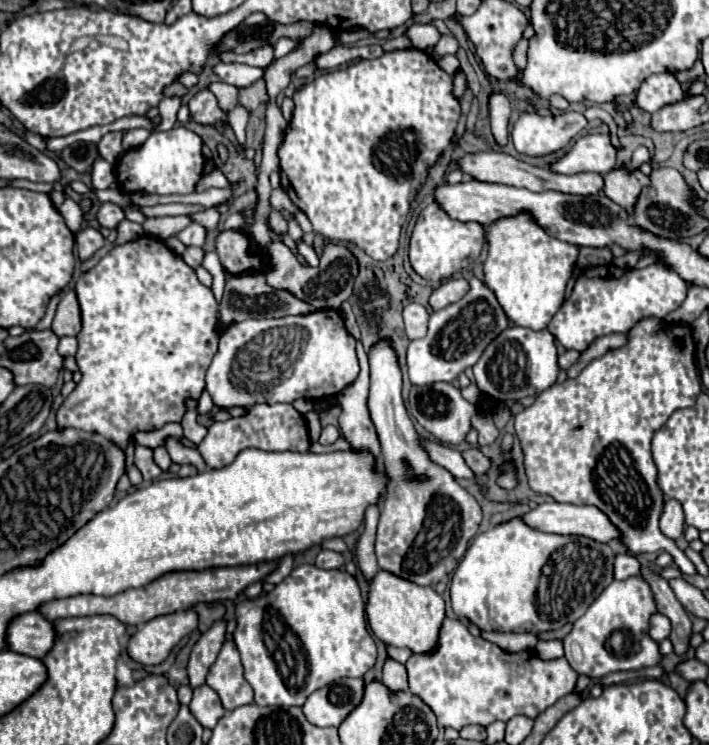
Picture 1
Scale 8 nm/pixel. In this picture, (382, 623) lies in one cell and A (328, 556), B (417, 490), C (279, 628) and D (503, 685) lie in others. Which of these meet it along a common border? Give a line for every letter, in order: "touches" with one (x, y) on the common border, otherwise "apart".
A: apart
B: touches (406, 579)
C: touches (366, 622)
D: touches (435, 642)

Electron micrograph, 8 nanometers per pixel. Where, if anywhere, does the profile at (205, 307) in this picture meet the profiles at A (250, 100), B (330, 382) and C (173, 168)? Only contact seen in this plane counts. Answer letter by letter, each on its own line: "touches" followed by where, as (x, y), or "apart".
A: apart
B: touches (211, 360)
C: apart

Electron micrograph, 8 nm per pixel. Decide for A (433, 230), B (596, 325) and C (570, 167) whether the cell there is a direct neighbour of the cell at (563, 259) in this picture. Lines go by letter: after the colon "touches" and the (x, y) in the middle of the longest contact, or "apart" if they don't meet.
A: touches (484, 239)
B: touches (554, 313)
C: apart

